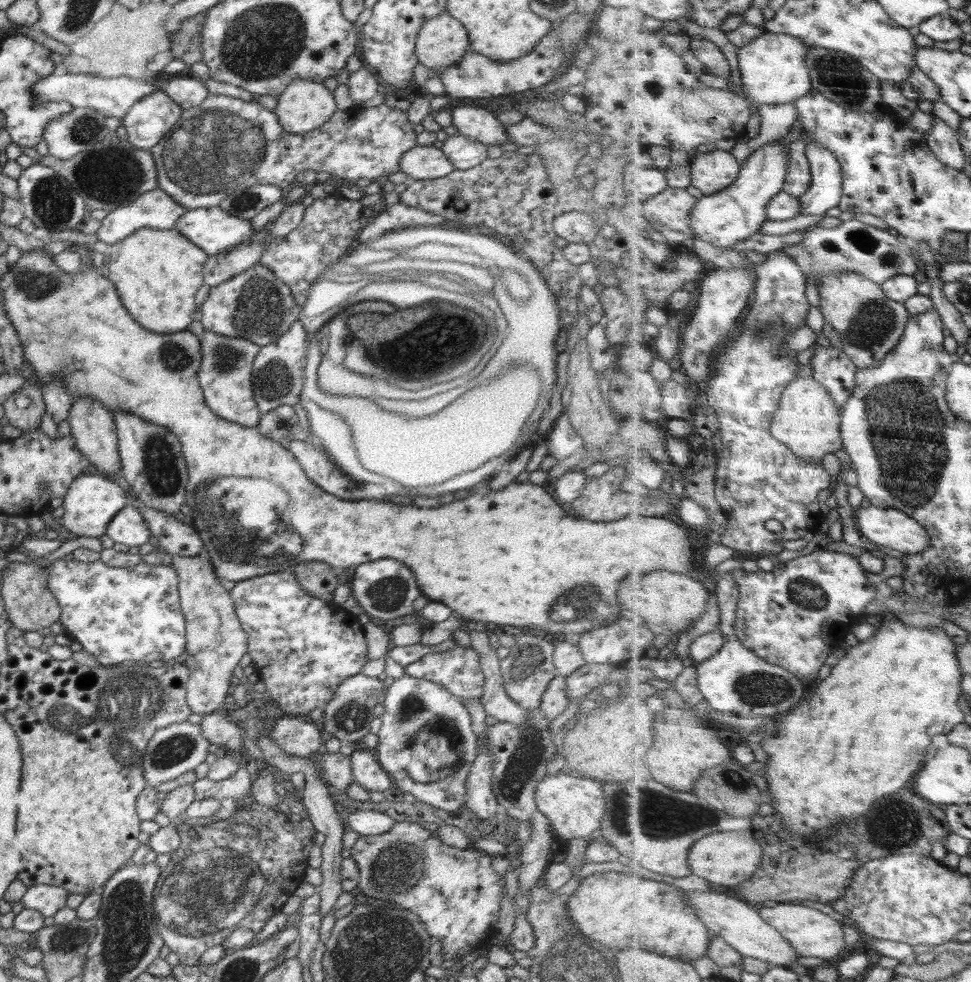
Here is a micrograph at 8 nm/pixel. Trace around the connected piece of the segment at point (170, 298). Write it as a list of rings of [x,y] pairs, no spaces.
[[[142,228],[110,246],[107,279],[113,282],[122,304],[140,326],[152,332],[180,332],[187,330],[198,310],[194,297],[200,286],[205,284],[201,272],[208,257],[207,252],[200,250],[174,228],[169,230]]]

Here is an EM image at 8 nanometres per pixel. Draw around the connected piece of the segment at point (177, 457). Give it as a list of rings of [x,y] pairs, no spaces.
[[[119,408],[114,410],[120,456],[121,475],[130,484],[136,497],[146,507],[158,509],[166,515],[176,515],[180,507],[186,505],[185,488],[187,487],[188,468],[182,453],[182,445],[169,429],[148,423],[147,420]]]

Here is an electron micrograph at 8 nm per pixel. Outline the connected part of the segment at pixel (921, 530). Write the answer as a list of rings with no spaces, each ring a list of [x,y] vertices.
[[[858,508],[855,512],[861,533],[879,545],[901,550],[905,554],[920,554],[931,547],[927,528],[898,508]]]

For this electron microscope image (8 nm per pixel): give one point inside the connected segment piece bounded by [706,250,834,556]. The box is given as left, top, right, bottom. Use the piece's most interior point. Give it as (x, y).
(760, 478)

